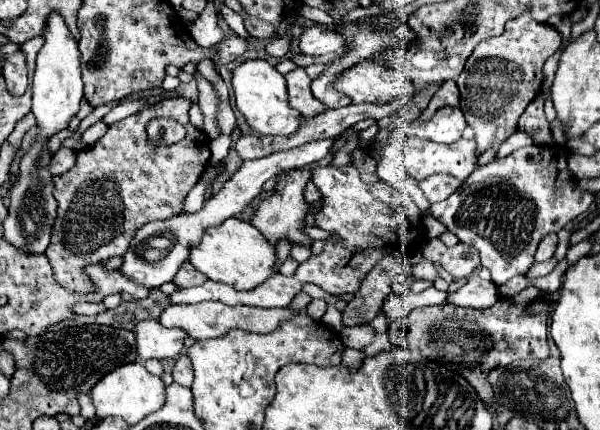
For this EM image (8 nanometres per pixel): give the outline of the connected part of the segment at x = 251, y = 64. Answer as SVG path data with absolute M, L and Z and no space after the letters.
M249 59L233 69L233 91L237 109L247 119L249 127L261 135L283 135L289 137L299 129L299 113L287 103L285 77L265 59Z

